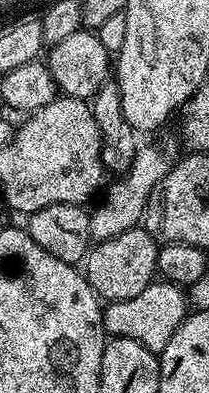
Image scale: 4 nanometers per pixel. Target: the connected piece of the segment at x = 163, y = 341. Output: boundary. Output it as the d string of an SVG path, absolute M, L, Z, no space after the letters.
M164 279L154 280L135 299L111 301L104 306L103 320L106 334L114 337L135 339L135 343L143 343L147 351L160 354L171 343L171 335L180 327L187 316L187 293L182 286L171 285Z

